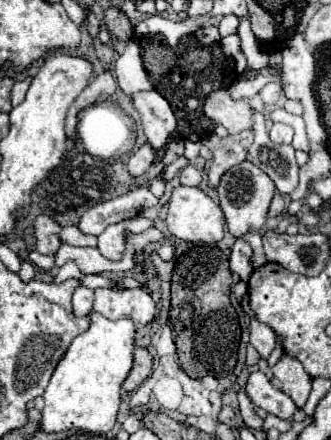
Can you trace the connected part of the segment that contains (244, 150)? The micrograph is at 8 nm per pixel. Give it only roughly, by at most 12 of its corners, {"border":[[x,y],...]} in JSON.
{"border":[[254,137],[210,139],[214,153],[208,183],[218,185],[222,173],[248,157]]}

